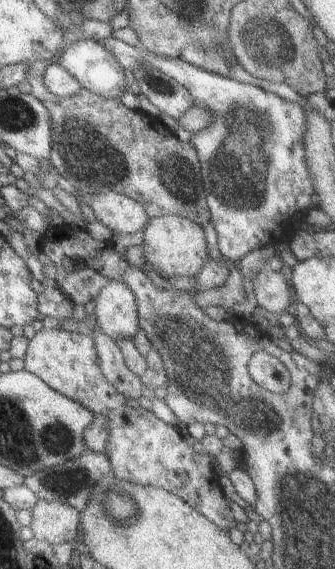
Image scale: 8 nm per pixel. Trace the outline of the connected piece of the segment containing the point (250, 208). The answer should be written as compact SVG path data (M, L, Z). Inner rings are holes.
M111 36L99 40L98 44L102 45L123 69L132 70L140 65L152 65L157 68L188 91L192 105L209 111L211 121L196 133L192 133L189 144L197 154L209 212L208 222L214 227L216 250L221 254L220 257L238 262L246 253L264 245L288 243L291 234L301 229L310 206L310 196L315 193L303 149L305 110L296 101L287 101L275 93L269 93L248 83L204 72L204 69L180 59L153 55L140 46L133 47Z

